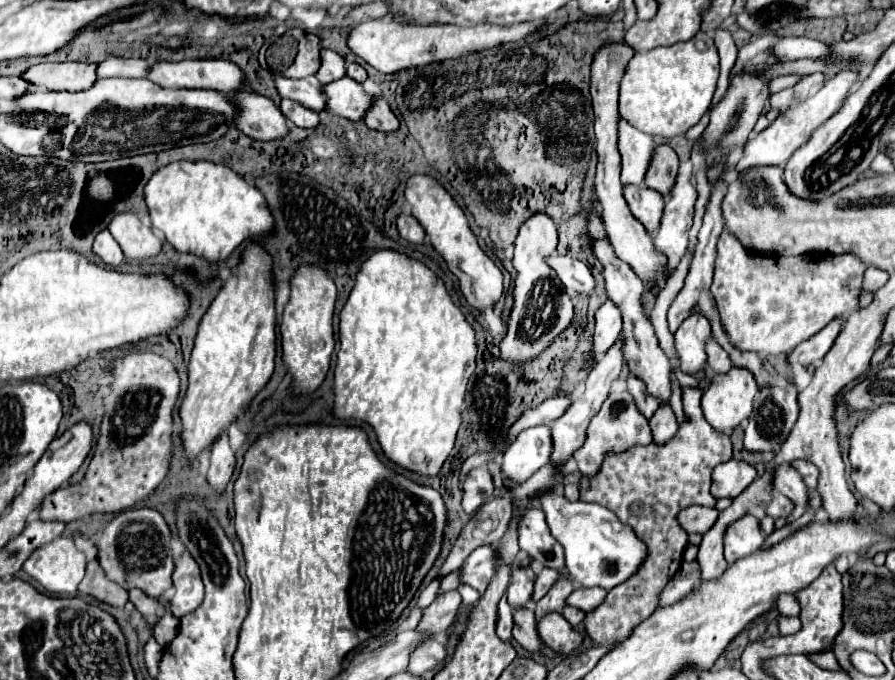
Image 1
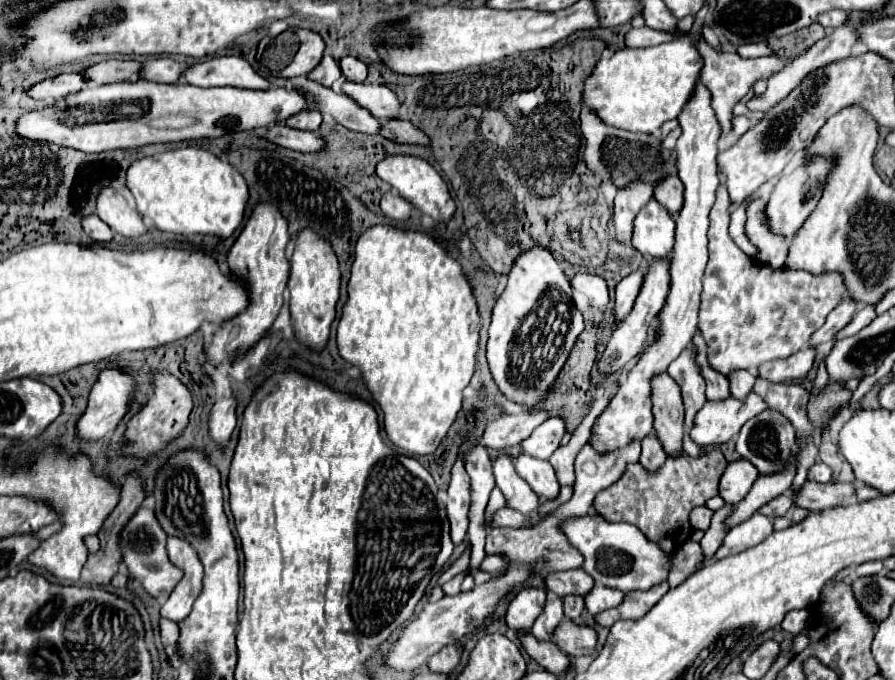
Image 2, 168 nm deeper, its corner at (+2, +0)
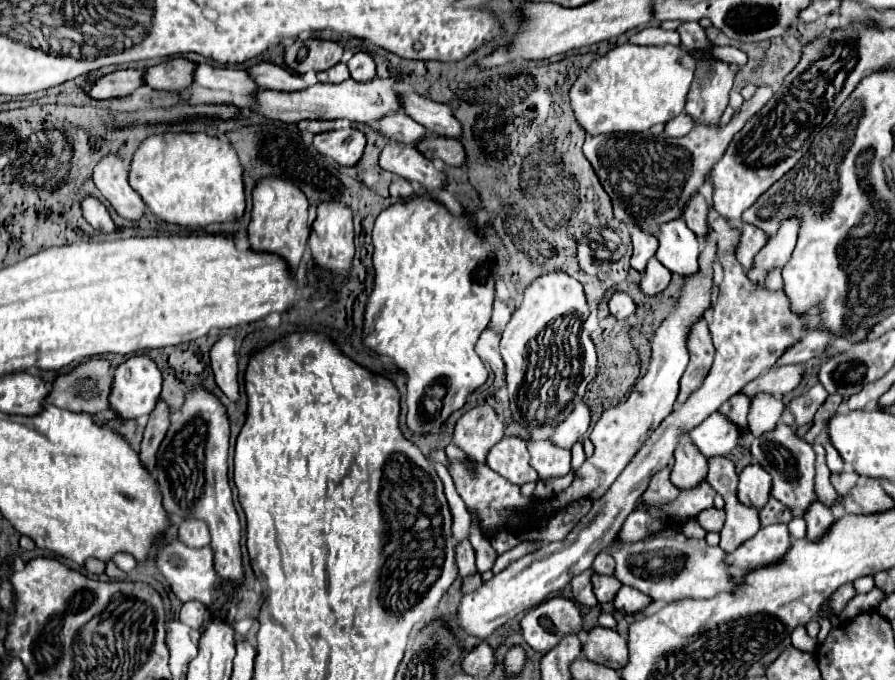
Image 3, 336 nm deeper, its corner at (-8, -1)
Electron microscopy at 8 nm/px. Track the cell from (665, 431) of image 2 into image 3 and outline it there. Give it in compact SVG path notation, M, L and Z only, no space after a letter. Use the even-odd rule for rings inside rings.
M682 436L674 458L676 462L672 466L670 480L678 490L692 490L706 478L708 460L704 456L698 456L698 450L694 444L690 444L688 436Z

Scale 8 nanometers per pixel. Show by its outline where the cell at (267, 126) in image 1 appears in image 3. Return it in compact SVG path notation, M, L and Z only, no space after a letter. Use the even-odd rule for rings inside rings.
M342 128L342 130L330 130L314 136L314 146L322 156L328 156L336 160L340 166L354 166L364 154L366 136L356 128ZM346 138L352 138L346 142Z

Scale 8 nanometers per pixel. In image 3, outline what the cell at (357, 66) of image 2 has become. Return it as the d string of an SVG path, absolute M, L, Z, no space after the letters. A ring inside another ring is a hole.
M364 52L354 54L354 56L348 60L348 68L350 68L352 78L358 80L358 82L368 82L368 80L372 80L374 74L376 74L376 64L374 64L374 60L372 60L368 54L364 54Z

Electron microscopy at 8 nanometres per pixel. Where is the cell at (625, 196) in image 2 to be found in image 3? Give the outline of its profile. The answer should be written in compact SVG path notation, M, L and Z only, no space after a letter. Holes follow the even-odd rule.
M630 228L630 234L632 234L632 246L634 246L632 268L638 270L640 274L644 274L648 260L658 250L658 240L654 236L650 236L648 232L642 232L640 228Z

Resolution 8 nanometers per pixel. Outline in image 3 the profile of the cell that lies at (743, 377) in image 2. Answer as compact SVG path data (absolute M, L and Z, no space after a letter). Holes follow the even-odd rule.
M756 396L750 406L750 416L748 416L748 428L750 432L758 438L766 432L772 432L782 416L786 406L782 400L774 396Z

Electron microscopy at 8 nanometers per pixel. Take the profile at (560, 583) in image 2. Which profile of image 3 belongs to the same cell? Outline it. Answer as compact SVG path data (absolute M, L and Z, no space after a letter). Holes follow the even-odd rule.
M594 576L594 594L600 604L612 604L614 596L622 588L622 582L616 576Z

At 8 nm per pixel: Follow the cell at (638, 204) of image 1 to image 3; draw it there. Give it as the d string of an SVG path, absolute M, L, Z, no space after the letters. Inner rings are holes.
M674 220L670 224L662 224L662 236L658 236L658 252L656 252L656 258L674 274L680 274L680 276L692 276L694 272L700 270L698 266L698 256L700 256L700 244L698 244L698 238L696 234L686 226L684 220Z

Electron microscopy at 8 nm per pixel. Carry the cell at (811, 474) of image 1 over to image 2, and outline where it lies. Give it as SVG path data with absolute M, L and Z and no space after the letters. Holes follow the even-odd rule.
M816 461L816 463L808 469L808 479L818 481L818 483L830 483L830 479L832 479L832 469L830 469L824 461Z

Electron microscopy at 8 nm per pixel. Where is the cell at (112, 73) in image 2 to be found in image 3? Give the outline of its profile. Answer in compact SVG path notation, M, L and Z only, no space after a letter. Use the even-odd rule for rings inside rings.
M170 58L158 66L146 70L146 84L154 90L166 92L182 92L194 82L196 64L186 58Z

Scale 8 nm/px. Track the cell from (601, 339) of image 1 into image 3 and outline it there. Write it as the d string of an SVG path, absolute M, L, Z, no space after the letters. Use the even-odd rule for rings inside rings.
M652 258L648 262L648 266L646 266L646 272L642 276L640 288L642 288L642 292L646 296L654 296L654 294L662 292L670 284L670 278L672 278L672 272L666 266L658 264L656 258Z

